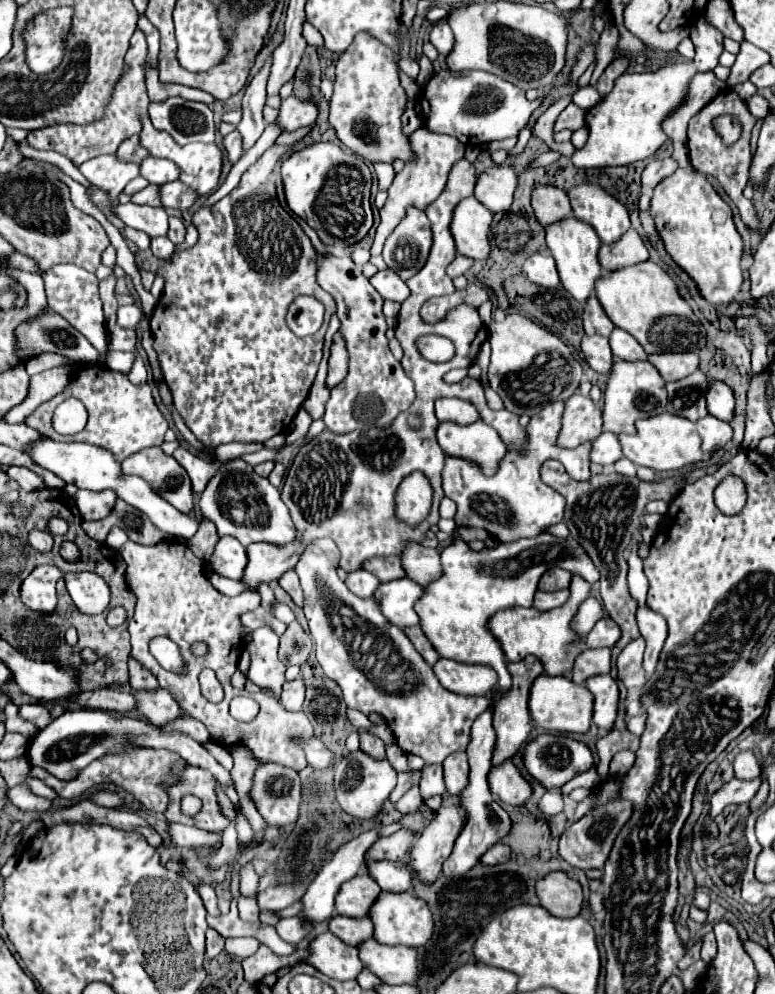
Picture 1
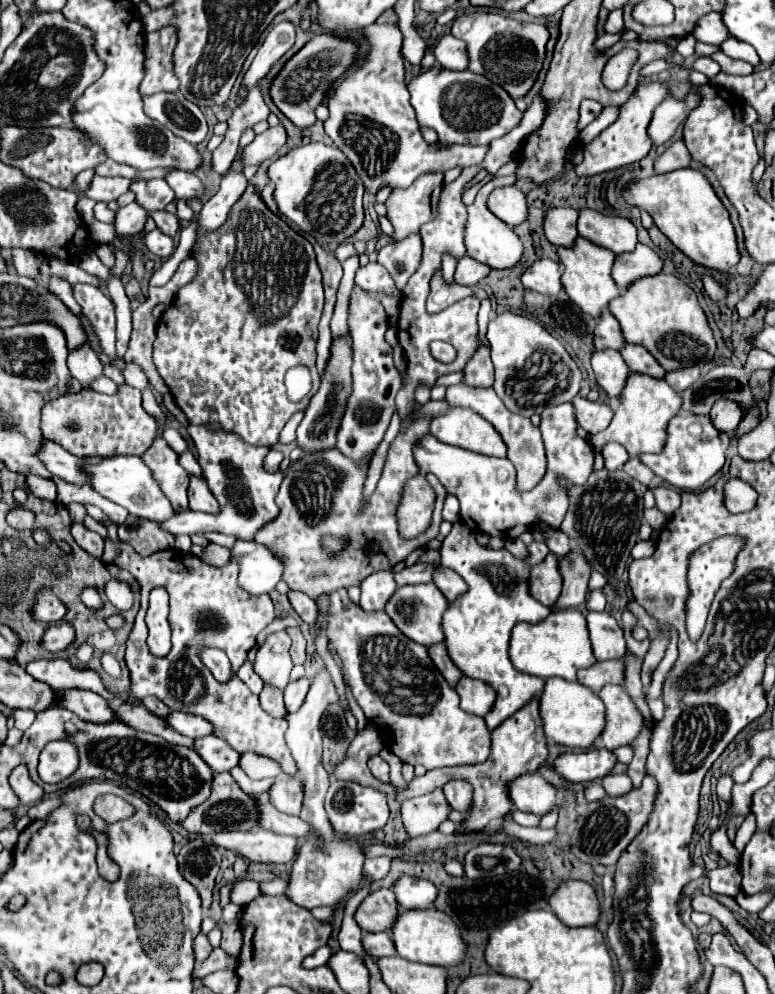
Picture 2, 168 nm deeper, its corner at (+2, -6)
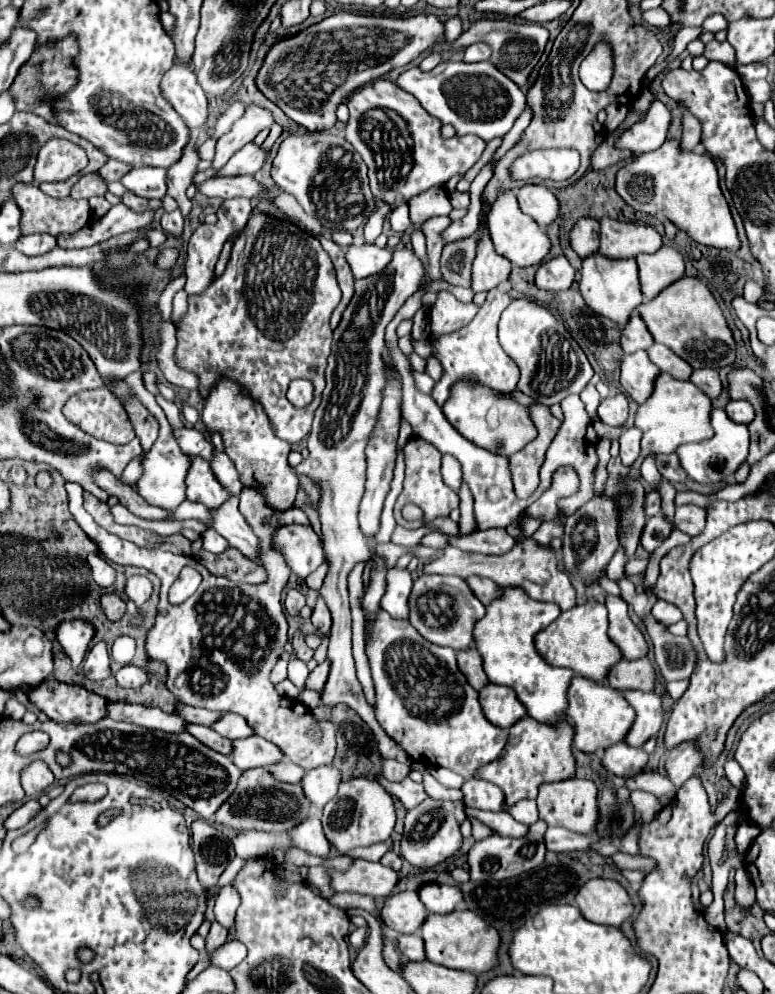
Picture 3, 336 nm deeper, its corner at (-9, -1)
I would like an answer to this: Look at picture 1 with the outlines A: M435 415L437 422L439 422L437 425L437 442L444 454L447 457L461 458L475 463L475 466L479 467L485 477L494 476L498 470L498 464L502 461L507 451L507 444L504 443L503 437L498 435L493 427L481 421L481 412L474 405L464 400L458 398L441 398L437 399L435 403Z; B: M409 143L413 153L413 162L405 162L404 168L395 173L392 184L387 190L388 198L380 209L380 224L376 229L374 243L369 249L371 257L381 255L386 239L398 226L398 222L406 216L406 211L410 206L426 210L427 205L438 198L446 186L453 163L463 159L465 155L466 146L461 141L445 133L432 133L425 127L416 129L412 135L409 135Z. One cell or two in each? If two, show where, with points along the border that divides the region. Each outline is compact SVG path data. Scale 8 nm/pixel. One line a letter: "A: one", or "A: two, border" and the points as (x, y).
A: two, border (480, 421), (476, 420), (465, 425), (451, 421), (439, 423)
B: one

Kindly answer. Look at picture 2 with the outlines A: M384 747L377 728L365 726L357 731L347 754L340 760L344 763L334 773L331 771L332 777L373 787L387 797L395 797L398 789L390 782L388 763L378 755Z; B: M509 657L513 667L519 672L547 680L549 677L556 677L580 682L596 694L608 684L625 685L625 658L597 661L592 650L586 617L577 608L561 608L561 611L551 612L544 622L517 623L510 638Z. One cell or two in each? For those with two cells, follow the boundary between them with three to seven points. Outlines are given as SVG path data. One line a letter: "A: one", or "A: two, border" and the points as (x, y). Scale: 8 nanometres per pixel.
A: two, border (377, 755), (372, 756), (366, 762), (366, 765), (377, 778), (384, 782), (389, 782)
B: two, border (597, 662), (581, 668), (576, 673), (577, 681)

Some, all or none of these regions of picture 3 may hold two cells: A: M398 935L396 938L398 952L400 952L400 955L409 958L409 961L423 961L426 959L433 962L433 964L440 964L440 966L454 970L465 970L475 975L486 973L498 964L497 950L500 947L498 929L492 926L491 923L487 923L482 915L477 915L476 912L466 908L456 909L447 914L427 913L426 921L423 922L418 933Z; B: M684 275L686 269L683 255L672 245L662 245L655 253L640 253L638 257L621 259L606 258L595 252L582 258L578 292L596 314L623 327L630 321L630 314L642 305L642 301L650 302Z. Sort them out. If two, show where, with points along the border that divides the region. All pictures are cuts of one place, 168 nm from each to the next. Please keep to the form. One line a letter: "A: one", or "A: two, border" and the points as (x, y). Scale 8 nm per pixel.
A: two, border (419, 931), (423, 945), (426, 958)
B: two, border (636, 257), (639, 289), (643, 300)

